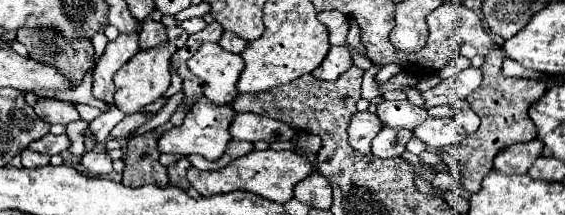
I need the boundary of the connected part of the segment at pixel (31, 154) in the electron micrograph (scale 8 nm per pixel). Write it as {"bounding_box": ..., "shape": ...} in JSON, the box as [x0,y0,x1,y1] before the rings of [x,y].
{"bounding_box":[21,149,49,169],"shape":[[[23,149],[23,151],[21,151],[21,157],[23,157],[23,167],[29,167],[29,169],[49,165],[49,155],[35,153],[35,151],[31,151],[31,149]]]}

